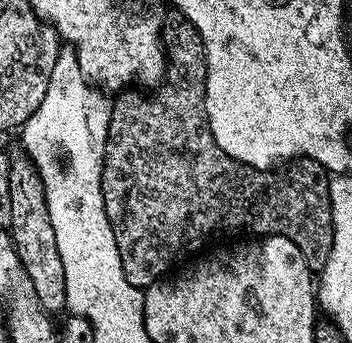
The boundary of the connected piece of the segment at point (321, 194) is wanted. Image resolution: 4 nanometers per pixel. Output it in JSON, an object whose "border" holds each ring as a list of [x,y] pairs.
{"border":[[[195,29],[187,31],[168,38],[164,79],[153,91],[157,91],[153,96],[143,96],[140,90],[125,90],[110,104],[112,113],[100,185],[106,218],[110,218],[114,230],[114,242],[122,258],[126,282],[141,290],[148,289],[157,280],[167,277],[187,252],[199,253],[199,248],[210,243],[215,236],[290,238],[290,242],[302,250],[302,258],[306,258],[313,273],[319,274],[334,246],[330,174],[318,162],[303,158],[289,163],[288,172],[280,172],[284,170],[254,168],[227,156],[214,142],[204,109],[204,83],[208,69],[204,65],[204,45]]]}

